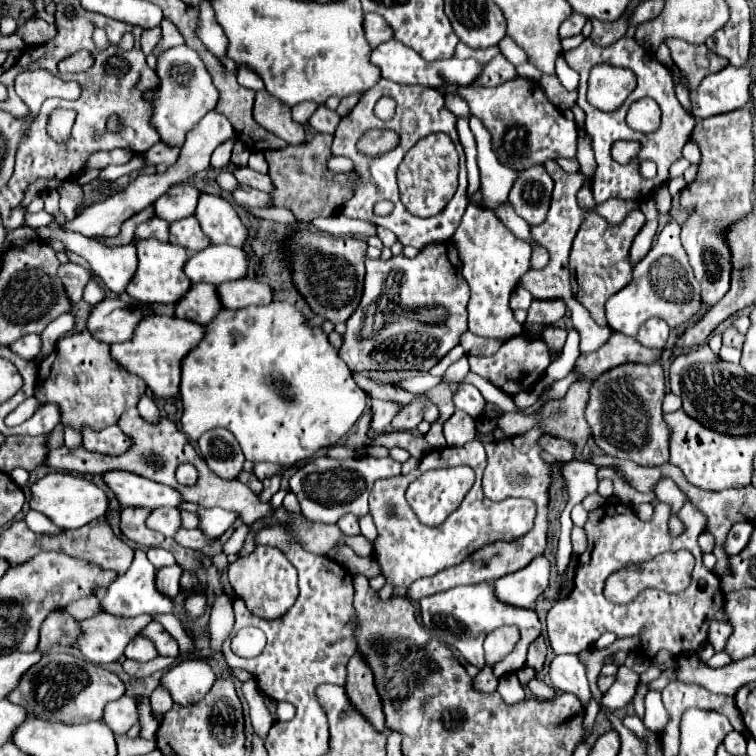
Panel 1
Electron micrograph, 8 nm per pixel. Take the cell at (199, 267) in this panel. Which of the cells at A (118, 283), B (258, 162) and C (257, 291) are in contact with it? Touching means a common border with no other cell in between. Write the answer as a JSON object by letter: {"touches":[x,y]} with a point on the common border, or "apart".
{"A":"apart","B":"apart","C":{"touches":[233,280]}}

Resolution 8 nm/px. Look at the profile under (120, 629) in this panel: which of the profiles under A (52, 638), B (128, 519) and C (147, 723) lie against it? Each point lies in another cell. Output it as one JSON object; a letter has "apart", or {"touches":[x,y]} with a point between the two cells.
{"A":{"touches":[77,634]},"B":"apart","C":"apart"}

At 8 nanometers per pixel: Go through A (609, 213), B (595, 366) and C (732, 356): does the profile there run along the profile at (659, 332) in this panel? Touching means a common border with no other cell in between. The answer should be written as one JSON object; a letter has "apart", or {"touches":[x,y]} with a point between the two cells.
{"A":"apart","B":{"touches":[646,345]},"C":"apart"}

